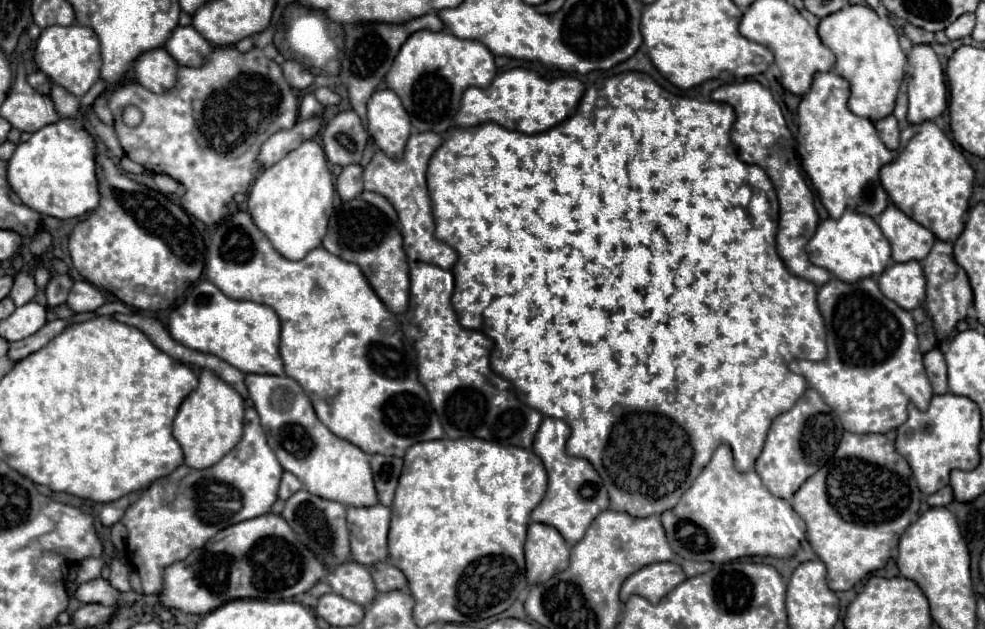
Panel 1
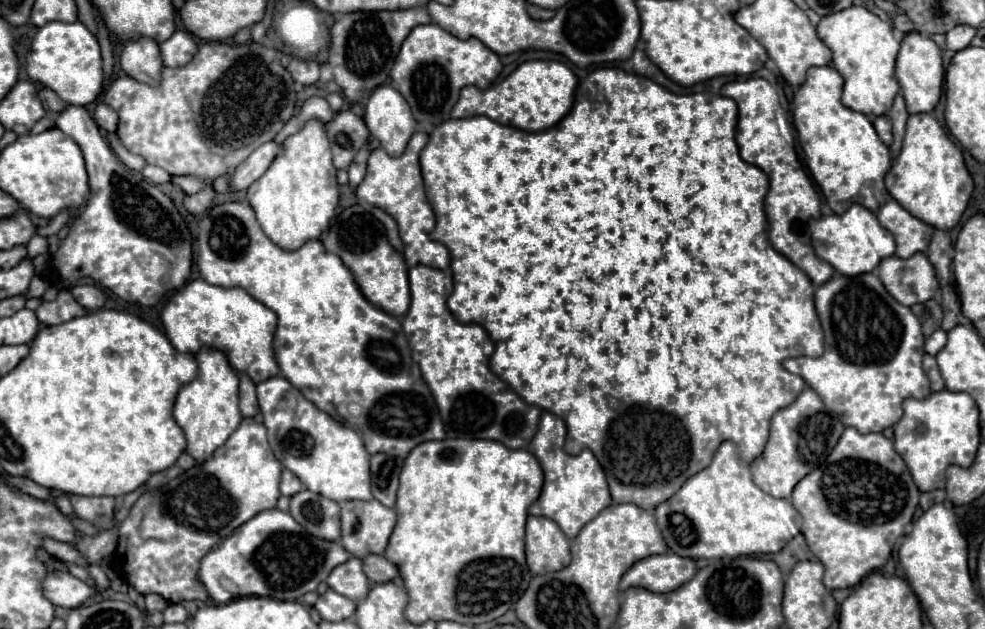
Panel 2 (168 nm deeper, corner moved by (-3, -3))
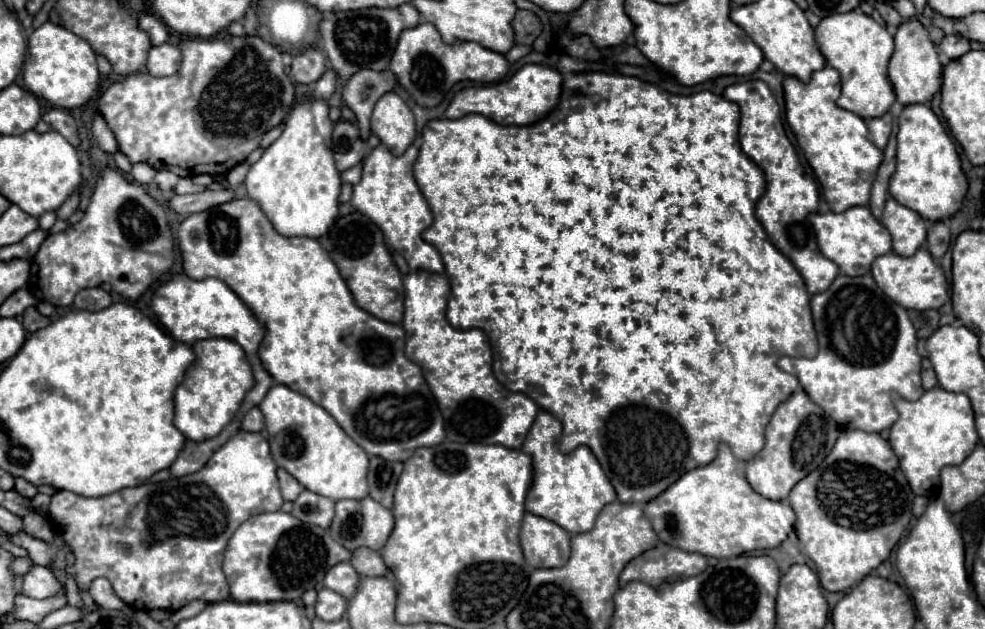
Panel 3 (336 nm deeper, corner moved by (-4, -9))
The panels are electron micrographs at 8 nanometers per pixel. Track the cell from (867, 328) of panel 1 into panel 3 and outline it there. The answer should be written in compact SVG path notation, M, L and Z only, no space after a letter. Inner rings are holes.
M839 274L825 292L811 296L811 310L819 336L819 354L811 360L783 356L777 362L779 368L797 376L799 384L811 396L811 400L815 400L815 404L819 404L839 426L857 428L863 432L881 432L891 428L897 416L891 394L899 394L907 400L919 400L925 392L919 376L921 356L917 354L917 332L907 316L907 310L899 308L899 304L883 296L871 274L857 278Z

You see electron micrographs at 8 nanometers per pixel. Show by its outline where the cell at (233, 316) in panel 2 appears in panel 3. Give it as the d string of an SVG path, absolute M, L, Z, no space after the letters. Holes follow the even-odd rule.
M177 274L155 290L153 310L159 316L165 330L177 342L193 346L197 340L205 340L205 338L235 340L245 350L253 376L255 376L255 386L247 392L245 402L241 404L241 410L247 412L249 408L257 406L263 400L263 396L267 394L267 390L271 388L271 382L273 382L269 372L263 368L263 364L259 360L259 346L265 336L265 326L253 316L253 312L243 304L243 300L225 282L221 282L217 278L191 280L185 274Z

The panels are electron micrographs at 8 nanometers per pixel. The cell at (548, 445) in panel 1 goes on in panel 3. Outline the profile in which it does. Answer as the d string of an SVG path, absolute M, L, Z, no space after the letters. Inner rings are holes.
M541 410L521 448L525 454L529 454L533 458L533 484L527 494L525 510L559 524L569 534L589 532L593 528L599 512L607 504L613 504L617 500L617 496L615 496L615 490L611 488L611 482L607 480L601 464L595 460L595 456L589 448L579 446L571 454L561 454L559 440L561 440L559 420L555 420L555 416L551 416L549 412Z

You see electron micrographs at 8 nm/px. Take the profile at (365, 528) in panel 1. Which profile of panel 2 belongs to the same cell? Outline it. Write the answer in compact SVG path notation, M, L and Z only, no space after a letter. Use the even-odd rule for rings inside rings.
M346 500L340 502L340 544L356 558L364 558L366 554L382 554L388 546L390 532L396 524L396 512L388 506L382 506L378 500Z

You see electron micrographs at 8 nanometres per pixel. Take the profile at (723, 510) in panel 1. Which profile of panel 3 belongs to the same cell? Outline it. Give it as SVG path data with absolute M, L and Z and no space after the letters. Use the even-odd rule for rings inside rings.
M727 444L719 446L717 458L681 476L663 496L645 504L645 516L653 524L659 540L683 552L699 552L707 558L741 556L755 550L777 548L797 520L787 502L773 502L759 496L745 478L745 462L735 458Z

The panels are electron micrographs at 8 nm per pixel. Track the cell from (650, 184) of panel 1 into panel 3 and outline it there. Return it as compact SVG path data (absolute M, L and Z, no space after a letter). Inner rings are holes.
M585 72L585 74L567 74L563 80L563 92L561 92L561 100L557 110L553 110L545 120L533 124L533 126L499 126L493 120L481 116L481 114L469 114L463 116L459 120L431 120L425 128L423 128L423 146L419 150L419 158L415 162L415 180L433 212L433 224L431 228L423 234L423 240L427 240L431 246L435 246L441 256L443 256L443 264L445 264L445 272L449 276L451 282L451 298L449 298L449 306L447 306L447 318L451 322L451 326L467 330L467 328L479 328L487 334L489 344L493 348L493 372L495 378L511 392L521 392L527 394L531 400L535 400L537 406L545 408L545 412L553 414L557 420L561 420L563 424L563 436L561 436L561 444L559 450L563 454L573 452L577 446L587 446L591 448L591 452L597 456L597 460L601 462L601 468L607 472L607 478L611 480L619 502L623 504L633 504L633 502L641 502L647 504L651 502L655 496L659 496L661 492L665 492L671 484L675 484L675 480L679 480L683 474L709 464L715 456L717 456L717 446L721 442L727 442L729 448L733 450L733 454L739 460L751 460L755 458L761 450L763 450L763 428L767 426L767 420L771 420L771 412L783 402L787 400L787 396L791 396L791 392L795 392L799 388L799 380L787 372L783 372L777 366L777 360L781 358L781 344L783 344L783 356L805 356L805 358L813 358L819 352L817 346L817 336L815 336L815 328L813 328L813 318L811 318L811 306L809 306L809 292L807 286L803 282L803 278L799 276L799 272L795 270L795 266L769 242L761 222L755 216L755 206L759 202L759 198L765 194L765 176L763 170L749 158L743 154L743 150L739 148L739 138L737 138L737 130L739 130L739 106L735 102L725 100L723 96L717 96L713 92L699 92L693 96L675 96L669 94L667 90L647 84L635 76L625 76L625 74L605 74L605 72Z

